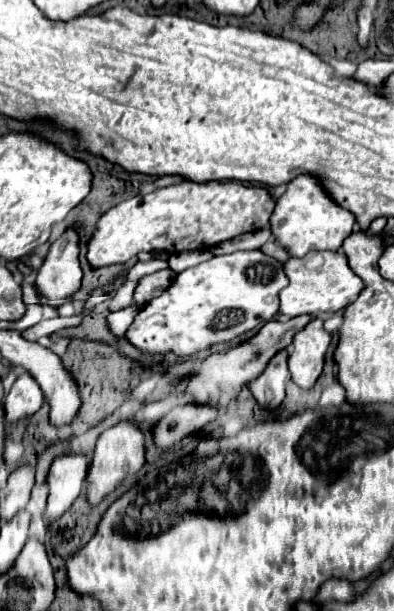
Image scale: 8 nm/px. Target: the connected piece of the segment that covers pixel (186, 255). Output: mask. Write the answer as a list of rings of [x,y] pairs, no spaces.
[[[185,250],[185,252],[175,252],[169,256],[169,268],[173,268],[175,272],[181,272],[181,270],[187,270],[189,266],[197,266],[205,260],[213,258],[207,250]]]

